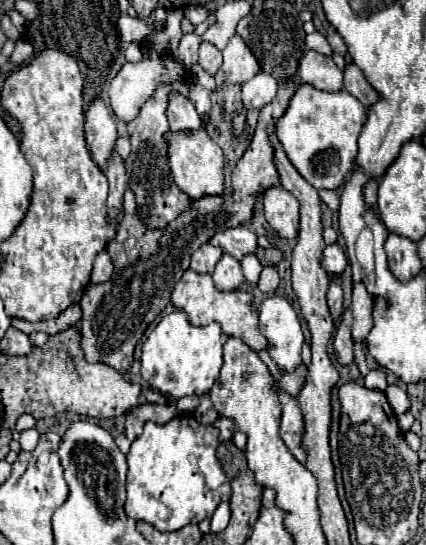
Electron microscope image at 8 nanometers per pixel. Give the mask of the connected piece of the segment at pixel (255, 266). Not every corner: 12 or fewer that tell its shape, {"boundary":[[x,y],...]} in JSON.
{"boundary":[[254,253],[242,259],[242,271],[248,283],[256,283],[262,263]]}

